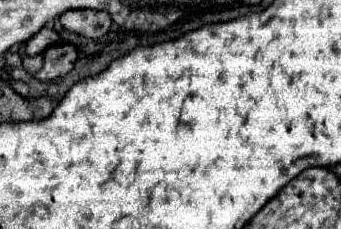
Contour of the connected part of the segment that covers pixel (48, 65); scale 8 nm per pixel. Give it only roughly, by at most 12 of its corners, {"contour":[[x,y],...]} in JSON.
{"contour":[[55,44],[43,52],[35,78],[53,82],[73,70],[77,48]]}

